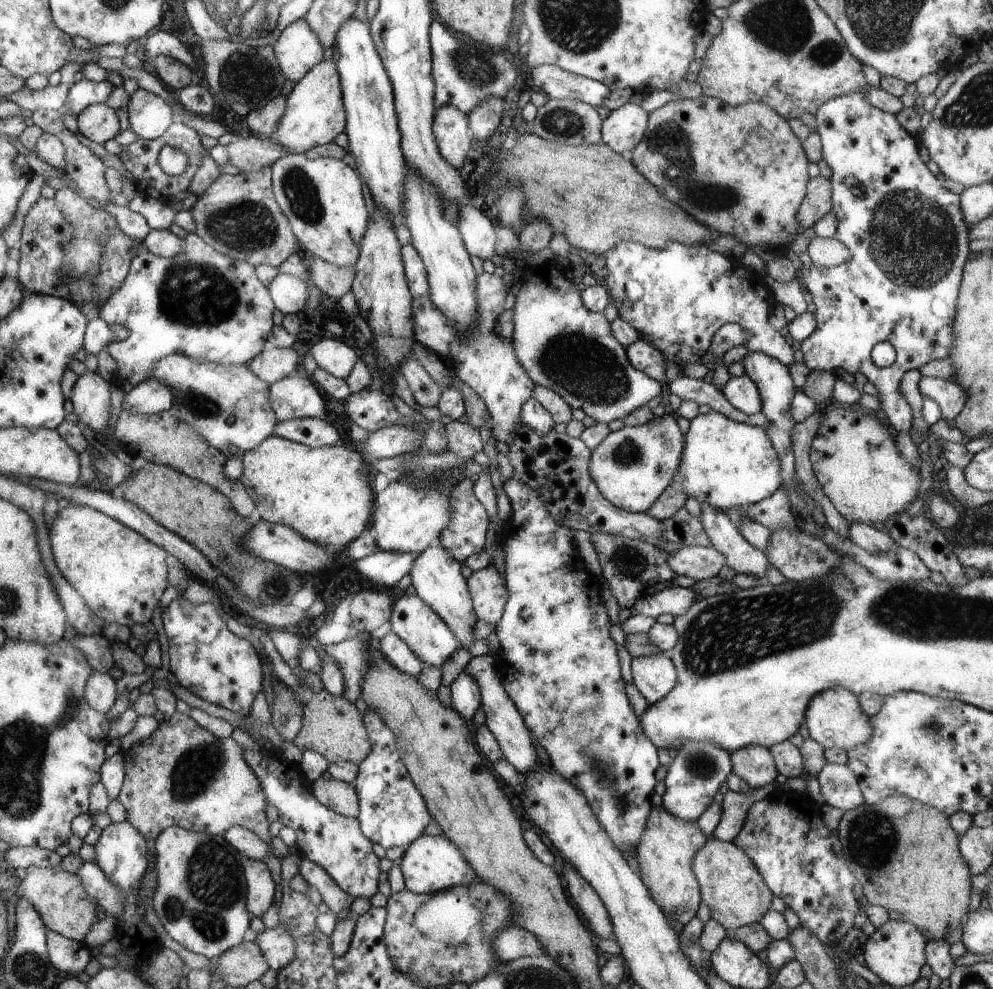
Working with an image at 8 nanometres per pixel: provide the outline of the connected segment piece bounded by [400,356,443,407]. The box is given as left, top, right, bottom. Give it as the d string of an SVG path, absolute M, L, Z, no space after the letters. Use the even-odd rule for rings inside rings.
M410 356L400 365L401 373L404 375L414 400L420 406L431 407L437 406L442 387L439 386L426 372L426 370L415 360L414 356Z

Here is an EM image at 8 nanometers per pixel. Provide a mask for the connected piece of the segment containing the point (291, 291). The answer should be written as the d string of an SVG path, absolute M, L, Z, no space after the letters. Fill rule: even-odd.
M280 272L268 288L271 289L276 308L284 315L300 312L308 302L308 286L295 275Z

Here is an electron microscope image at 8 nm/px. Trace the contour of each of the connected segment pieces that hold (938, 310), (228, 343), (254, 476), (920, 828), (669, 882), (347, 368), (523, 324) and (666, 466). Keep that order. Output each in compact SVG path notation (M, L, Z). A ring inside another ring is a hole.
M863 91L824 103L816 120L823 159L832 170L832 210L838 219L835 235L850 251L852 258L844 264L829 267L818 266L811 260L808 268L802 265L798 270L801 286L812 294L816 305L813 315L817 322L815 331L801 342L803 361L810 370L864 374L879 392L881 415L897 431L909 431L912 408L900 396L900 381L908 370L919 370L927 362L951 355L963 266L972 254L968 247L970 226L963 217L959 195L944 190L942 182L926 168L918 150L918 137L910 136L892 113L872 106ZM847 176L854 176L860 185L855 188L846 186L844 178ZM879 342L894 346L894 364L879 367L872 362L872 348Z
M190 233L184 239L185 251L171 259L148 252L142 242L131 260L122 286L102 305L99 318L109 325L120 323L131 330L126 340L110 343L105 348L117 364L110 384L120 386L125 393L145 381L149 371L155 367L153 362L166 355L182 354L220 365L246 365L264 351L264 343L274 326L274 304L266 286L256 278L254 265L216 252L212 245L197 234Z
M272 434L241 458L243 474L239 480L255 502L256 517L296 529L329 551L341 550L370 526L375 498L370 490L368 468L363 454L350 446L310 448Z
M896 795L873 805L864 803L858 808L846 811L839 822L837 832L839 833L840 842L844 846L843 853L846 857L848 868L859 877L870 905L884 907L888 911L890 919L915 924L926 934L928 940L944 939L950 935L952 930L963 924L965 916L969 913L968 906L970 906L970 892L972 892L971 872L959 849L959 834L952 828L949 816L943 810L934 808L932 805L922 804L912 797Z
M654 806L638 844L636 858L639 861L639 874L660 908L677 922L676 930L680 929L680 924L685 926L697 916L703 903L702 889L694 871L694 858L708 839L697 821L680 820L680 817L674 816L663 806Z
M323 339L310 350L320 368L341 379L346 379L358 362L356 352L341 339Z
M540 263L533 268L527 264L527 267L523 270L522 288L513 307L515 327L511 341L519 363L535 385L552 389L572 408L582 408L590 418L606 424L618 418L623 420L630 412L660 395L660 382L631 364L627 349L612 336L610 322L605 314L593 313L586 306L582 306L581 292L576 290L576 286L564 274L563 268L554 268L552 264L548 267L546 263Z
M672 414L654 417L641 426L625 425L620 430L610 431L602 444L591 451L589 471L602 496L622 510L648 513L683 462L682 436Z

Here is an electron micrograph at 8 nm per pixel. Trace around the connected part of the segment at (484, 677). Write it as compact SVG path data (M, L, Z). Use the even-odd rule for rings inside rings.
M494 655L472 657L464 669L464 672L468 673L479 686L481 707L486 716L485 725L494 735L495 741L501 748L503 758L508 760L519 774L525 775L530 769L533 769L533 766L536 766L536 763L540 763L540 759L536 755L529 728L518 712L514 701L508 696L502 679L498 677L496 671Z

